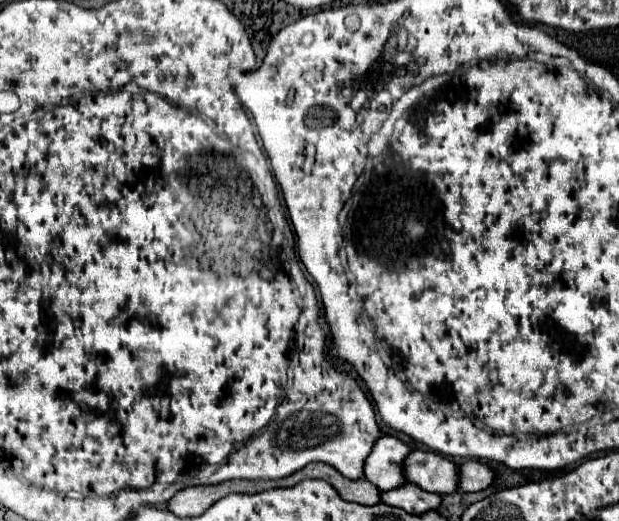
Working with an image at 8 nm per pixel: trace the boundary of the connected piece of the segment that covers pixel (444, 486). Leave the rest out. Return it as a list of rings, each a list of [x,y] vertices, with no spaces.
[[[413,449],[403,463],[409,483],[439,495],[457,493],[457,467],[459,465],[455,461],[421,449]]]

